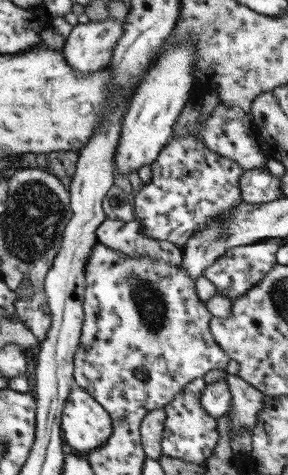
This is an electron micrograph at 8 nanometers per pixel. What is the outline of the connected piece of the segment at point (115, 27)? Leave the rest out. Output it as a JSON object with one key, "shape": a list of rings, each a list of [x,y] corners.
{"shape":[[[108,16],[99,21],[87,21],[85,24],[77,23],[71,26],[70,32],[65,38],[65,43],[60,50],[64,60],[81,75],[105,67],[112,58],[115,44],[122,36],[124,23],[125,18],[119,21]]]}

